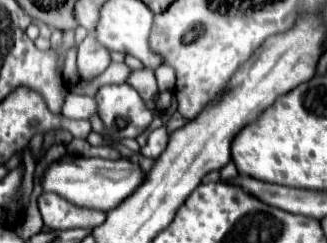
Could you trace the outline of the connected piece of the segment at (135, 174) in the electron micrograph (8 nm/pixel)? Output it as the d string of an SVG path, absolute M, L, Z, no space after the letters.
M65 155L45 171L43 191L53 191L75 205L111 211L121 201L131 197L131 193L135 193L135 189L139 189L143 181L145 181L145 171L137 163L131 163L129 159L113 161L113 159L85 159L77 155Z

